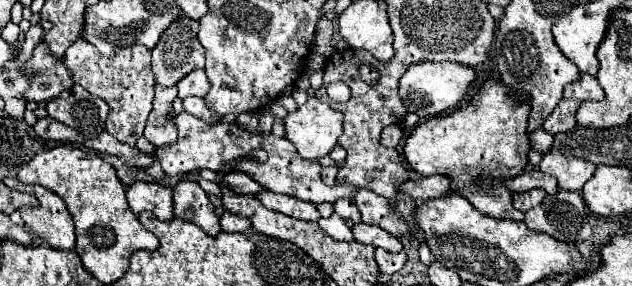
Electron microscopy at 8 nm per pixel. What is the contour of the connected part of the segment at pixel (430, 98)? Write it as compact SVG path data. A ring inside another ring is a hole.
M420 61L410 65L410 69L402 75L400 79L400 99L404 101L404 107L424 119L428 117L436 117L440 113L444 113L446 109L456 107L458 103L464 101L468 87L474 85L474 81L478 79L476 69L470 65L462 65L462 63L454 63L454 61L442 61L442 63L434 63L434 61Z

